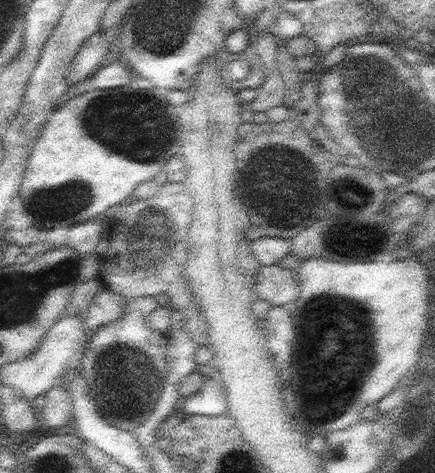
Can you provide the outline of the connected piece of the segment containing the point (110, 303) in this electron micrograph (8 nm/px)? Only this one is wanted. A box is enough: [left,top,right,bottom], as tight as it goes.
[81,288,127,348]

